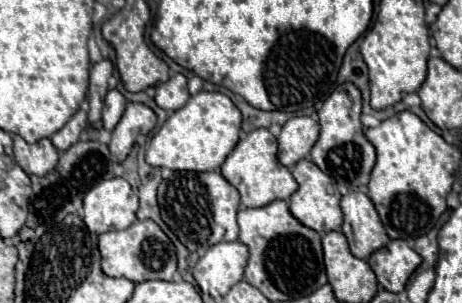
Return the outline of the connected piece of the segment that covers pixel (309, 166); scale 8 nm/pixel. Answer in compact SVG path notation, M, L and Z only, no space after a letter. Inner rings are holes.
M301 160L297 162L295 166L289 168L293 178L297 180L299 188L297 192L289 198L289 210L291 214L301 222L305 224L307 228L315 230L315 232L331 232L331 230L341 230L341 222L343 222L343 212L341 212L341 206L339 206L339 200L341 200L341 194L337 190L337 182L327 176L325 172L321 172L311 160Z

